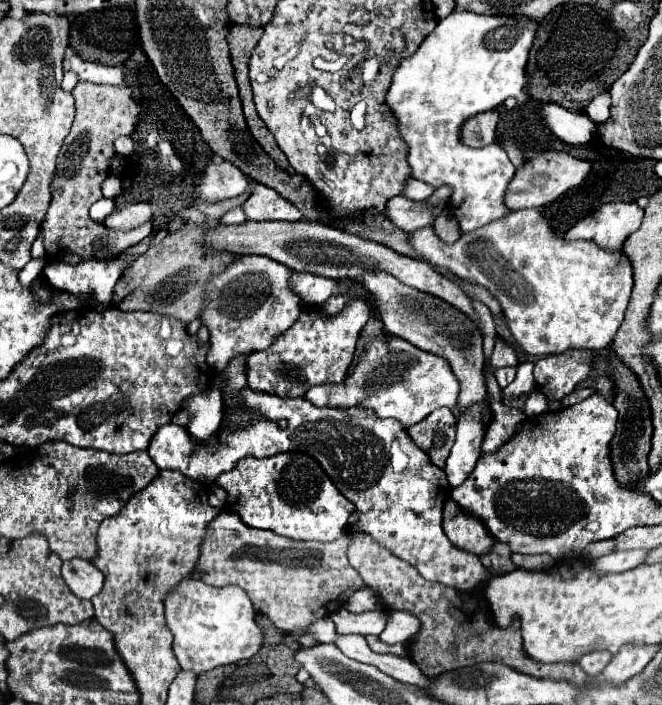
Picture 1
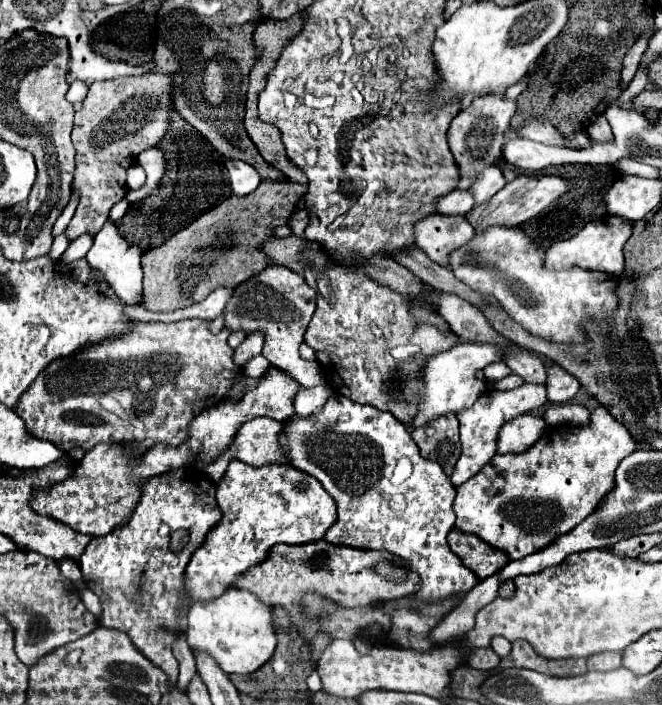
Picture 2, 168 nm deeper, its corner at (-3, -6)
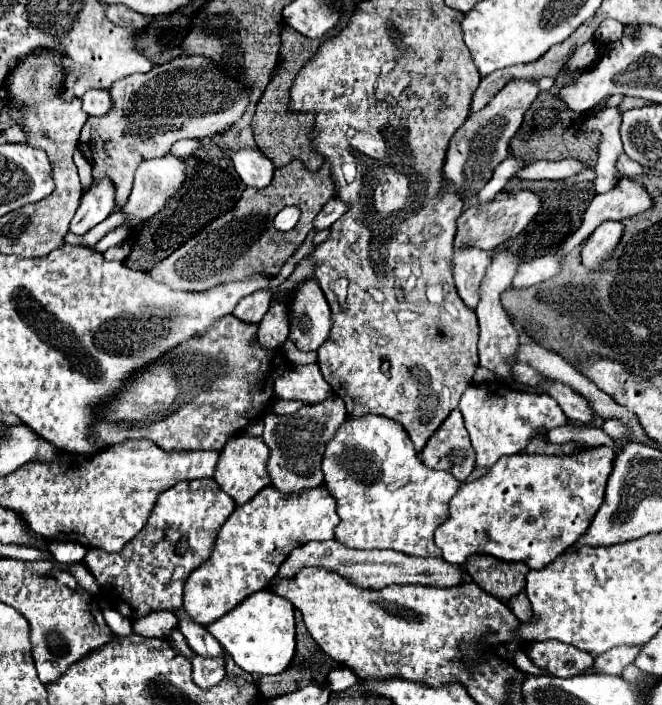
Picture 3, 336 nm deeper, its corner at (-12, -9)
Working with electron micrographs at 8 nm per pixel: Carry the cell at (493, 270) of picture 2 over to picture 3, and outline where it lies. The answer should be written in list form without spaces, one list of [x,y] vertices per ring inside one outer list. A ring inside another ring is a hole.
[[[500,250],[498,254],[492,256],[488,268],[486,268],[486,274],[484,274],[484,280],[480,284],[480,302],[476,306],[476,314],[478,314],[478,324],[480,324],[480,342],[478,342],[478,354],[480,354],[480,366],[492,370],[500,380],[504,382],[510,382],[514,384],[516,388],[522,388],[522,390],[528,390],[528,392],[540,392],[536,386],[522,386],[522,384],[516,384],[512,378],[510,378],[510,366],[514,364],[512,356],[516,352],[516,346],[520,344],[520,336],[516,332],[516,328],[512,326],[512,320],[508,318],[508,314],[502,310],[500,306],[500,294],[508,288],[512,288],[512,278],[516,276],[518,268],[520,268],[522,260],[508,252],[508,250]]]

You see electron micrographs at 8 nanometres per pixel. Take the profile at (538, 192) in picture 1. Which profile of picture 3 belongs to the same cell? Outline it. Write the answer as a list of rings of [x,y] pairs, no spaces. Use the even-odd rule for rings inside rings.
[[[520,190],[514,194],[500,192],[494,202],[470,206],[468,210],[464,210],[464,214],[458,218],[458,232],[454,238],[454,246],[480,246],[482,250],[492,250],[504,244],[506,240],[518,236],[540,212],[540,206],[542,206],[540,196],[530,190]]]

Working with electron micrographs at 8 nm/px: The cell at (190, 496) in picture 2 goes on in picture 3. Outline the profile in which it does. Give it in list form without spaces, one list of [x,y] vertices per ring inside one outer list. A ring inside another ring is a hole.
[[[214,478],[184,480],[164,490],[148,522],[124,550],[110,554],[100,548],[90,548],[86,552],[84,562],[96,578],[102,598],[132,622],[160,610],[178,612],[182,608],[186,578],[200,562],[208,560],[216,534],[234,508],[236,502],[222,492]],[[176,570],[180,570],[182,576],[174,578]]]

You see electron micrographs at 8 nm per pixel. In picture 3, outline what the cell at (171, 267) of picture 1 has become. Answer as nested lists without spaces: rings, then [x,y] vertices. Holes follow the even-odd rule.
[[[290,162],[288,166],[274,170],[274,178],[264,190],[246,188],[232,210],[220,218],[214,218],[192,240],[158,262],[150,270],[150,276],[172,290],[188,292],[202,292],[220,284],[252,278],[254,274],[278,276],[286,260],[298,250],[298,246],[302,246],[308,232],[312,230],[314,216],[330,198],[334,198],[334,192],[336,188],[332,186],[328,166],[322,164],[318,174],[308,174],[300,162]],[[288,204],[298,206],[302,216],[290,232],[280,232],[272,222],[276,214]]]

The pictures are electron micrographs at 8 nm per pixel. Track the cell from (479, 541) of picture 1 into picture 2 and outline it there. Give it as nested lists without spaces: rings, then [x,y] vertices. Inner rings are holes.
[[[453,529],[447,539],[449,539],[451,551],[463,561],[463,565],[467,569],[471,569],[475,575],[479,575],[479,579],[493,575],[495,571],[503,569],[511,561],[503,551],[493,549],[491,545],[483,543],[475,535]]]

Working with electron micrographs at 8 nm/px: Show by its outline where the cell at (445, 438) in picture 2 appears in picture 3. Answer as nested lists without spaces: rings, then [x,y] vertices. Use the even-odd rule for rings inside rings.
[[[452,410],[420,452],[422,462],[432,470],[448,470],[464,482],[474,470],[474,450],[460,410]]]

